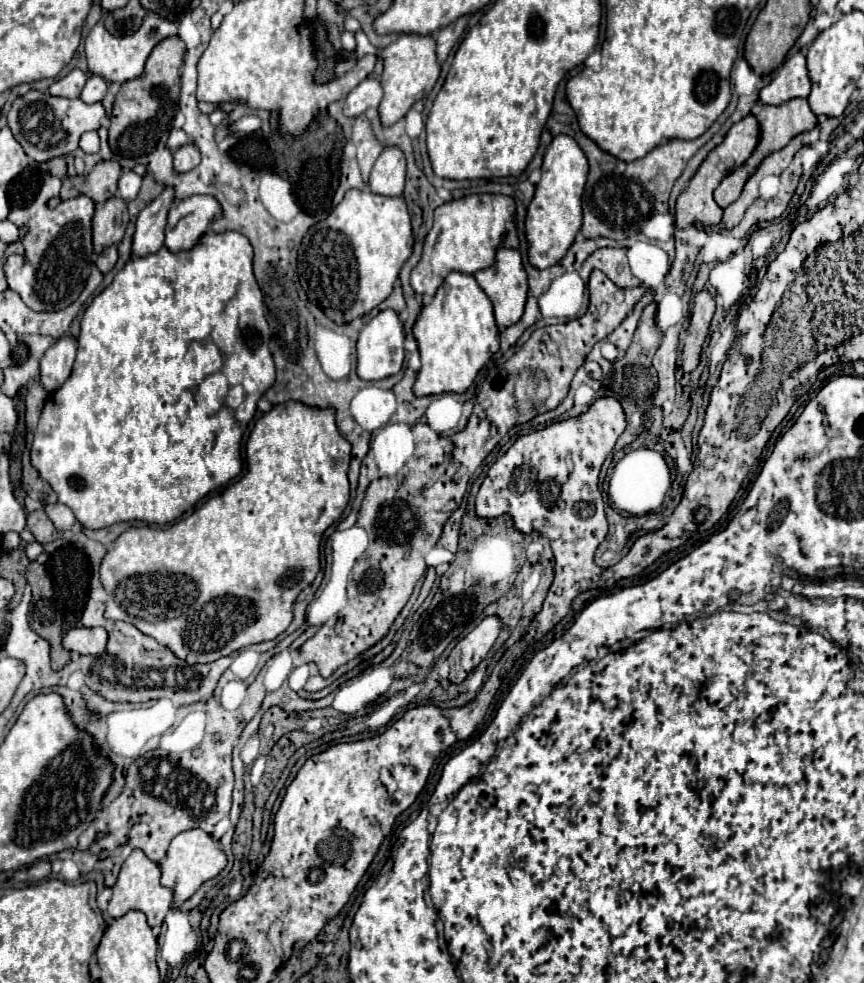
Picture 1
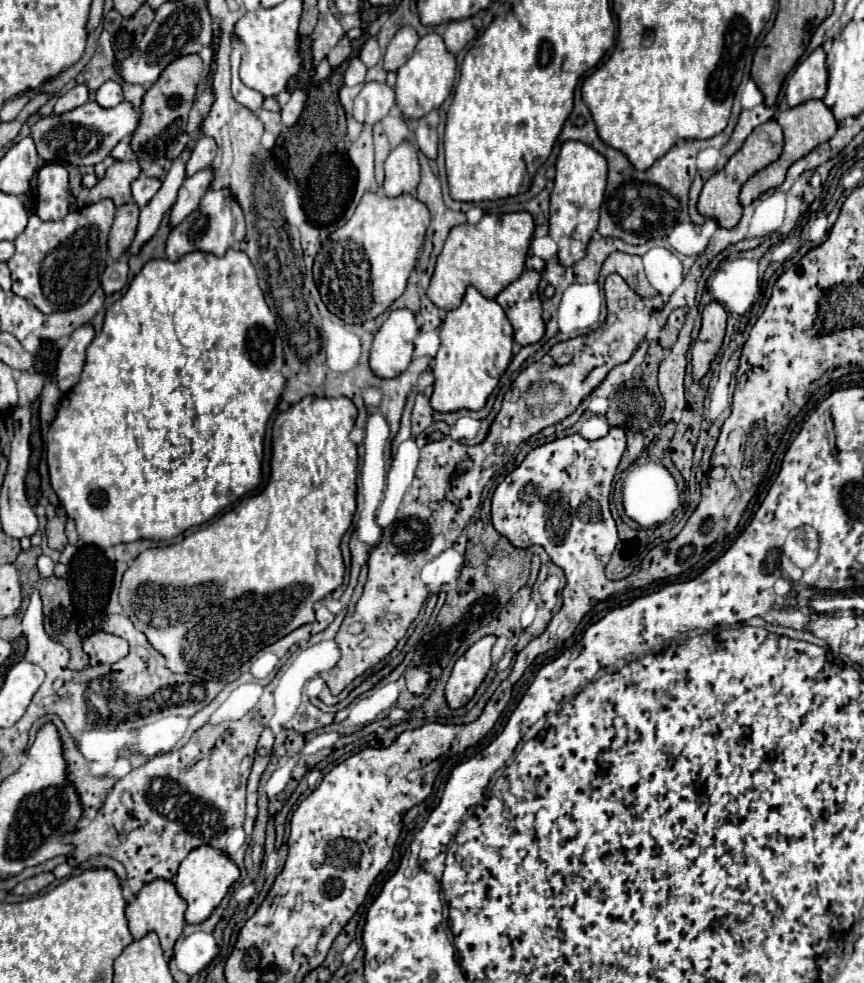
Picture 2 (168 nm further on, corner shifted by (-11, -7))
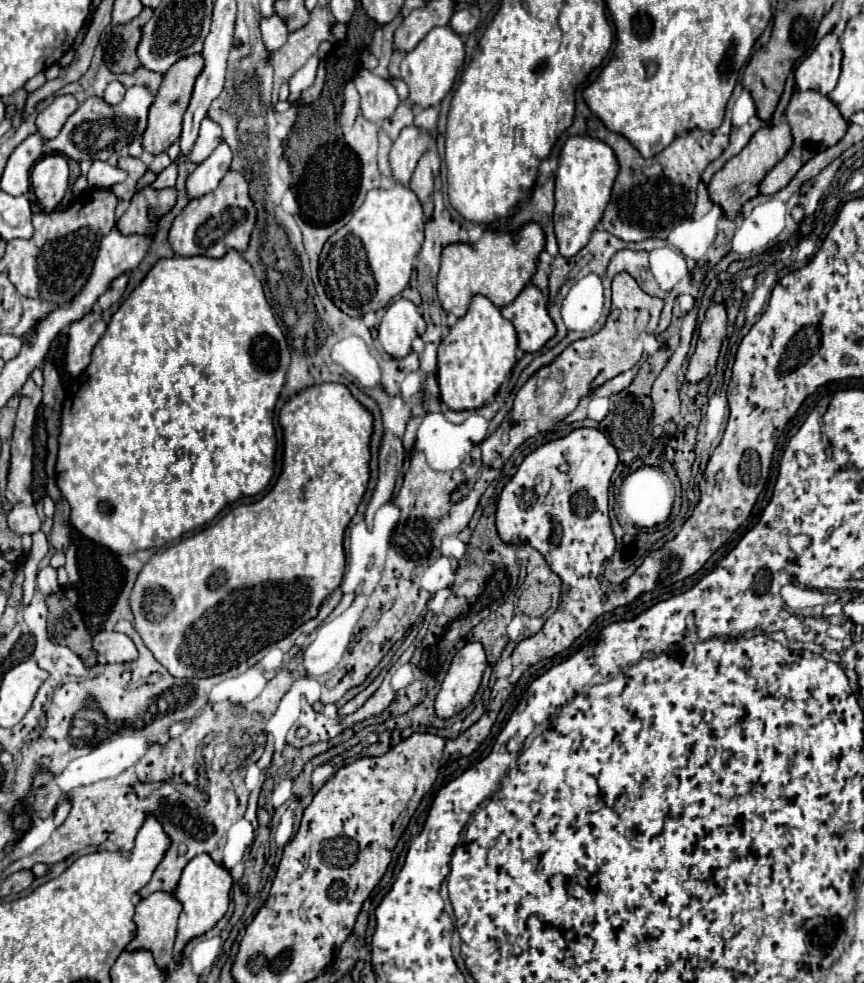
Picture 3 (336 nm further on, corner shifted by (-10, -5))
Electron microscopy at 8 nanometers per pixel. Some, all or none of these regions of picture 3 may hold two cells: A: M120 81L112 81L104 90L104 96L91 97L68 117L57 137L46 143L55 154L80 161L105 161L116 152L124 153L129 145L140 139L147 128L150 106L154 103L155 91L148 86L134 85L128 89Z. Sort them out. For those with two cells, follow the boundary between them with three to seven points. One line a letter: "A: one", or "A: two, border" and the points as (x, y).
A: two, border (127, 89), (123, 98), (116, 104), (110, 104), (103, 97)

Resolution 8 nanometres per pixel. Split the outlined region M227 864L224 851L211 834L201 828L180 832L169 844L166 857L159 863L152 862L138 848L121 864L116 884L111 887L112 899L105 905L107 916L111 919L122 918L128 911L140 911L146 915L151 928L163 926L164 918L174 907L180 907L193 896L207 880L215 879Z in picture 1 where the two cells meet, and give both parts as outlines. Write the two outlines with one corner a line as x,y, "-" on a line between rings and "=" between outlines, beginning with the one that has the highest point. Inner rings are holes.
201,828
188,829
180,832
169,844
166,857
159,862
162,885
173,891
173,905
180,907
190,896
193,896
207,880
215,879
227,864
224,851
213,839
211,834
=
138,848
132,850
125,862
121,864
118,879
111,889
113,891
112,899
105,905
107,916
111,919
122,918
128,911
137,910
146,915
147,924
151,928
162,927
164,918
174,908
173,891
162,885
159,863
152,862

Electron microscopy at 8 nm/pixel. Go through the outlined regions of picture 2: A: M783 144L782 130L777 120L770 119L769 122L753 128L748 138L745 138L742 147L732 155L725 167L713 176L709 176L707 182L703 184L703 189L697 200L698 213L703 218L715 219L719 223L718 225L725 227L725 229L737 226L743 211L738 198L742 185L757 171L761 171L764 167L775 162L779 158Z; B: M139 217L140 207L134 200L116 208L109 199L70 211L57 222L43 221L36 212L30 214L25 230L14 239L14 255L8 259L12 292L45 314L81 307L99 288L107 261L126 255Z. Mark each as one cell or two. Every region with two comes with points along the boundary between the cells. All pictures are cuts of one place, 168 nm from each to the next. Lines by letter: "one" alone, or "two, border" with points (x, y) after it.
A: one
B: two, border (116, 208), (107, 236), (109, 258)

